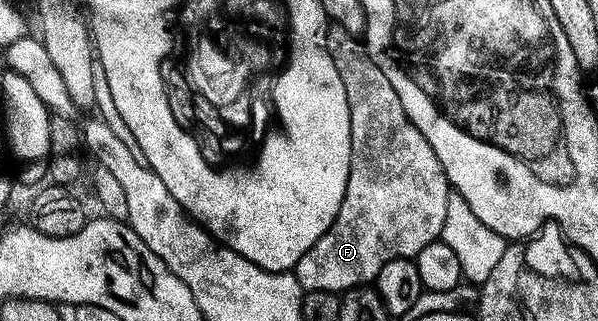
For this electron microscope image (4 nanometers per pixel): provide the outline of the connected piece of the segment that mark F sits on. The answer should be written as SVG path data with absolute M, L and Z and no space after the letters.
M343 31L336 32L330 37L332 54L342 75L342 83L346 83L352 124L350 179L338 219L334 219L330 231L326 231L320 242L296 264L294 272L300 286L308 293L343 295L349 289L371 286L386 263L415 259L426 247L439 242L444 235L446 207L453 190L442 163L438 163L438 155L434 155L434 147L430 147L418 127L410 123L406 107L402 107L402 99L398 99L398 91L394 91L390 79L386 79L371 53L357 38Z

